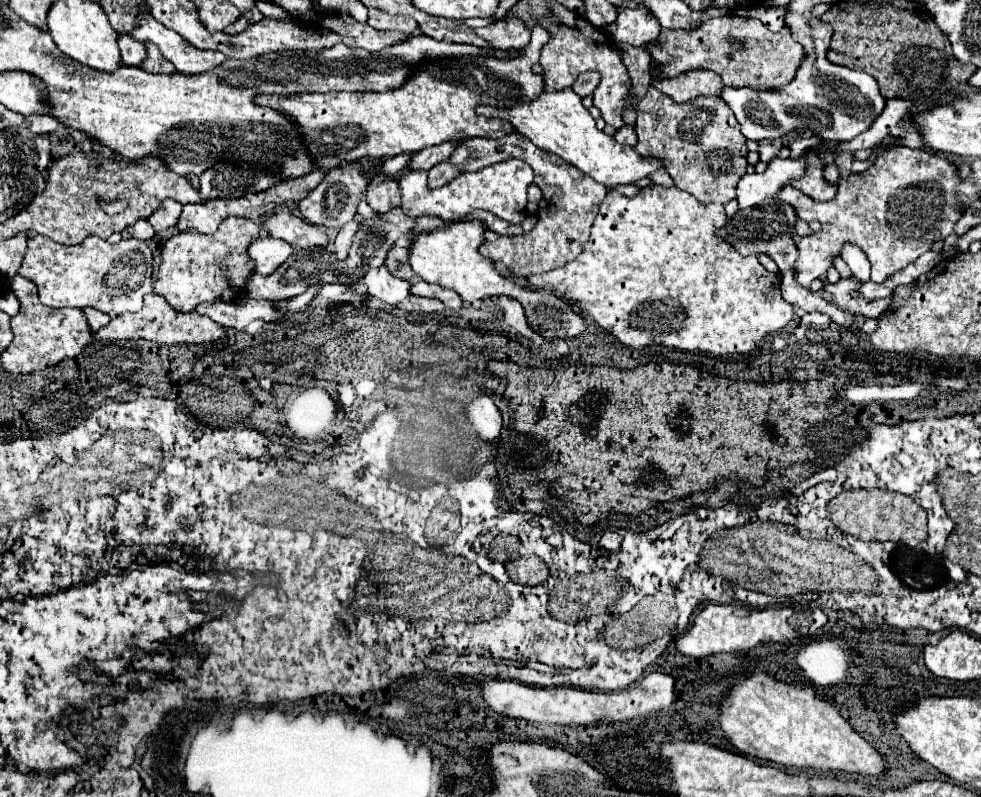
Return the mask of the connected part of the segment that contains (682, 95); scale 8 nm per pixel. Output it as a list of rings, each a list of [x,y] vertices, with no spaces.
[[[708,69],[688,71],[674,79],[652,81],[652,85],[656,89],[660,89],[662,93],[670,95],[676,103],[686,103],[700,95],[718,95],[720,97],[720,89],[724,89],[722,79],[714,71],[708,71]]]

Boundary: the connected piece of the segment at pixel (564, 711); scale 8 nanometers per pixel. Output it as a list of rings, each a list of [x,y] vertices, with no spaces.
[[[654,671],[638,681],[628,691],[606,693],[606,691],[586,691],[576,687],[532,687],[518,681],[488,681],[482,687],[486,703],[508,717],[536,721],[536,723],[556,723],[556,725],[594,725],[598,721],[630,721],[646,717],[652,711],[668,709],[676,701],[674,677]]]

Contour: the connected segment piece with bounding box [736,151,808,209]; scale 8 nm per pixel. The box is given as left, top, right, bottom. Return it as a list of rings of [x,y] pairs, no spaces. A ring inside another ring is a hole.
[[[808,151],[798,159],[774,159],[764,173],[744,175],[736,187],[740,209],[760,205],[766,197],[774,197],[780,187],[786,187],[792,179],[798,179],[806,171]]]

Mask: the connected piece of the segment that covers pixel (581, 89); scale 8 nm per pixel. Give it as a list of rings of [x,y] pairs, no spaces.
[[[584,73],[584,75],[580,75],[580,77],[576,79],[576,83],[572,85],[572,89],[574,89],[578,95],[592,95],[592,91],[594,91],[596,85],[598,85],[598,81],[600,81],[600,75],[596,75],[596,73]]]

